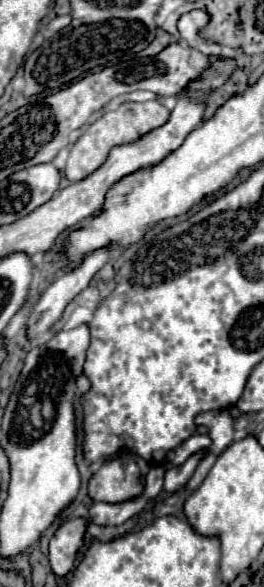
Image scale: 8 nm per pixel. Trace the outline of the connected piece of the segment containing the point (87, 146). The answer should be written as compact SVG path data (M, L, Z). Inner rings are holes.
M145 101L145 103L123 103L115 111L107 111L103 117L99 117L95 123L87 127L87 131L77 139L77 143L69 151L67 167L65 167L65 177L73 181L81 181L87 175L91 175L101 163L105 163L109 149L115 145L131 143L133 139L139 139L145 135L145 131L151 131L153 127L159 127L169 119L169 109L163 107L159 101Z

